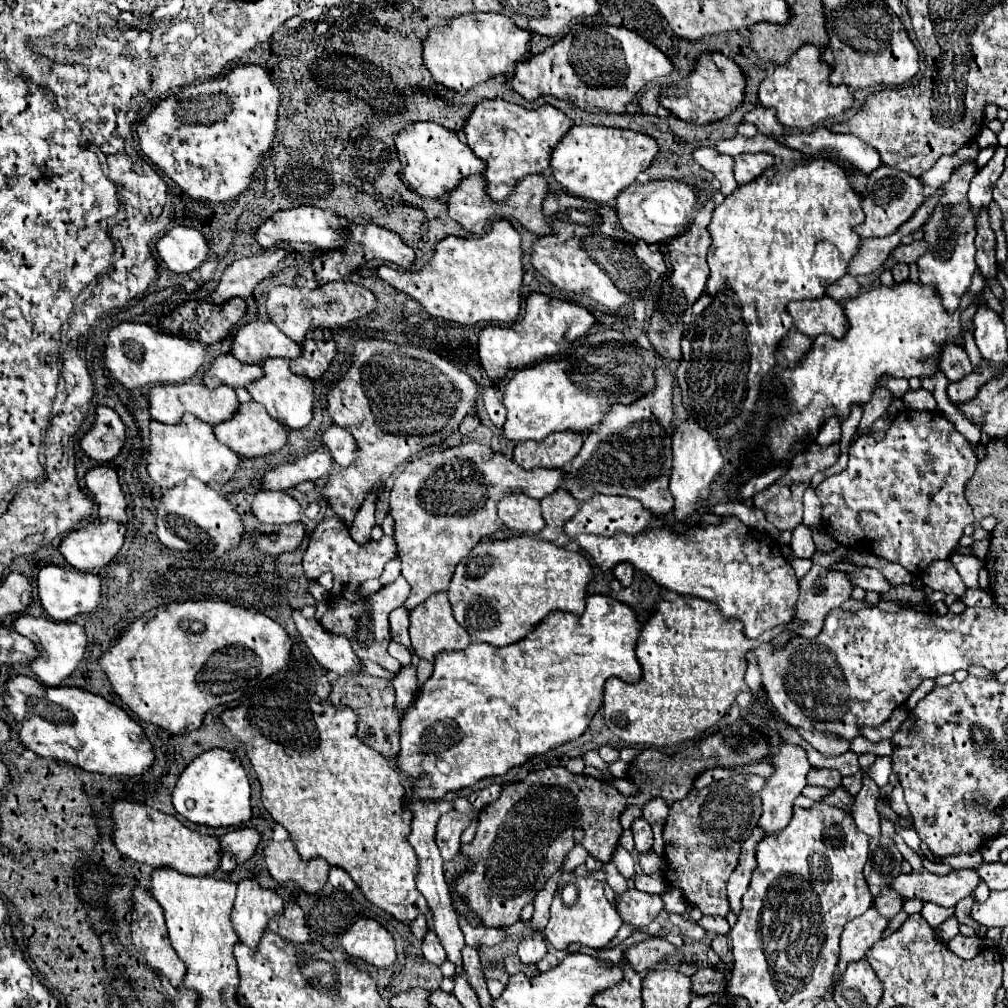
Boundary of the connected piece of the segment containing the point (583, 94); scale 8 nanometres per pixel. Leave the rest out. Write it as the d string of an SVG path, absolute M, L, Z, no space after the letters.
M575 24L555 46L521 62L513 76L513 90L525 100L555 96L577 104L585 112L595 108L607 114L625 114L637 92L653 78L673 72L673 62L639 34L617 26Z

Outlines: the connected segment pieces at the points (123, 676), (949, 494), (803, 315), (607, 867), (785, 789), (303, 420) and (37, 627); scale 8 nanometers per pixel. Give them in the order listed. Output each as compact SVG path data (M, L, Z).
M173 602L137 618L99 660L113 692L139 720L173 734L203 726L209 710L231 704L273 674L293 670L293 642L269 616L229 602Z
M901 410L895 414L883 440L877 442L869 434L859 436L849 448L847 468L815 488L823 504L823 530L849 550L871 552L897 562L913 576L923 574L927 564L949 558L963 536L963 528L975 522L965 500L965 486L975 474L977 463L965 436L941 412Z
M829 296L809 302L791 302L787 304L787 308L795 328L807 334L809 338L817 338L819 334L843 338L849 330L849 320L845 316L843 306L837 300L831 300Z
M611 862L611 864L603 864L603 872L605 872L605 876L607 876L607 884L613 888L615 894L621 894L621 892L627 890L627 882L625 882L625 878L619 874L619 870L615 868L613 862Z
M781 742L779 754L773 756L773 764L775 764L775 774L771 778L767 778L767 784L761 792L761 800L763 800L763 814L759 818L759 828L765 830L765 834L777 834L779 830L783 830L791 816L793 816L793 802L795 798L801 794L805 782L805 776L811 768L811 764L807 762L807 754L805 750L801 750L799 746L793 746L789 742Z
M267 360L263 362L265 376L263 380L249 384L249 394L255 402L259 402L275 420L279 420L287 428L305 428L313 420L315 408L315 384L307 380L307 376L295 376L289 368L287 360Z
M21 616L13 622L13 628L27 636L29 640L35 642L39 648L39 658L29 664L29 668L39 676L39 680L47 686L59 686L65 678L69 678L79 662L85 656L87 648L87 634L85 628L75 624L75 622L55 622L55 620L45 620L45 618L33 618L33 616Z

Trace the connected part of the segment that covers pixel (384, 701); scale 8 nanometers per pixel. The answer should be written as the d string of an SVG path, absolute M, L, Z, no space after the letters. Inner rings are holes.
M345 676L333 682L329 702L335 708L351 708L357 714L357 736L363 744L377 750L389 762L399 754L399 718L395 714L395 690L389 680L375 676Z

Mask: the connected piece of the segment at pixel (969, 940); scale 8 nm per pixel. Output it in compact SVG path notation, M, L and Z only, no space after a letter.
M957 934L949 940L947 944L951 948L951 952L955 952L959 958L971 958L975 956L975 952L979 952L979 948L983 948L983 940L975 938L975 936L963 936Z

